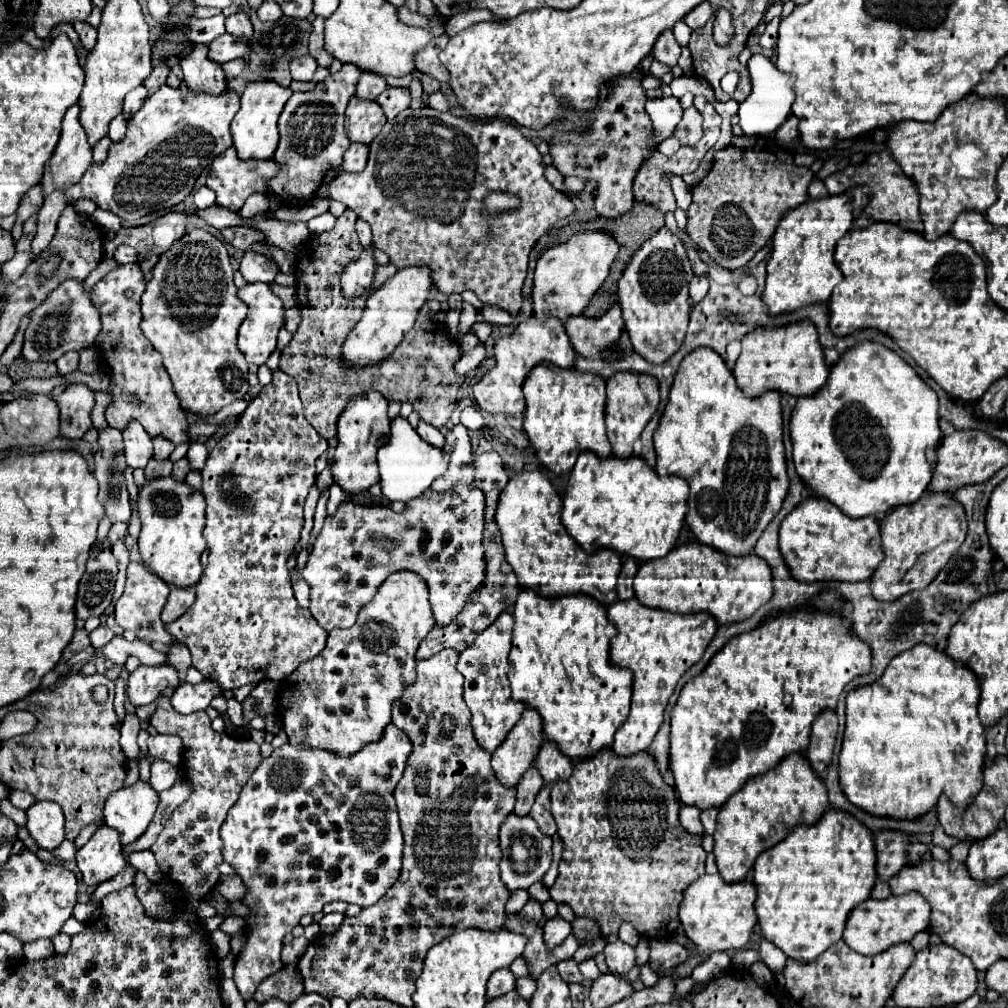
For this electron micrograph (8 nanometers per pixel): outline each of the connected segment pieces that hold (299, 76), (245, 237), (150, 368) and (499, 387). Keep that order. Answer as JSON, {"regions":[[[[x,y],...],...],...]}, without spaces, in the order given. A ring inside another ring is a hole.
{"regions":[[[[300,56],[296,60],[292,60],[290,64],[290,74],[292,74],[292,80],[298,80],[298,82],[310,82],[310,78],[314,76],[318,64],[312,56]]],[[[226,228],[220,232],[224,242],[236,246],[236,248],[242,248],[242,250],[248,250],[250,244],[254,242],[262,242],[264,234],[262,232],[256,232],[256,230],[246,230],[246,228]]],[[[138,262],[122,264],[106,274],[92,288],[92,304],[96,304],[102,320],[100,336],[94,340],[100,360],[110,368],[108,396],[112,402],[106,408],[106,422],[110,428],[124,430],[132,420],[140,422],[150,438],[162,436],[174,444],[190,442],[186,412],[180,408],[180,400],[172,390],[170,376],[162,364],[162,356],[152,348],[148,338],[140,330],[140,296],[146,288],[144,274]]],[[[530,316],[526,322],[522,322],[514,334],[504,336],[494,346],[496,352],[496,366],[486,372],[486,376],[472,388],[476,406],[482,412],[490,414],[508,414],[508,416],[522,416],[524,414],[524,396],[522,396],[522,384],[532,368],[536,368],[542,362],[554,364],[558,368],[572,368],[576,360],[576,352],[572,344],[568,346],[568,336],[564,330],[564,324],[550,316],[546,320],[538,320],[536,316]]]]}

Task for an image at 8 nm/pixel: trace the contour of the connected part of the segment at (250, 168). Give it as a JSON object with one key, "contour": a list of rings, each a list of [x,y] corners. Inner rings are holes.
{"contour":[[[228,148],[228,152],[222,152],[210,166],[210,172],[208,172],[208,178],[206,178],[206,186],[210,190],[216,192],[216,200],[220,206],[224,208],[232,208],[234,212],[238,212],[246,198],[254,192],[266,192],[266,182],[278,172],[278,164],[274,160],[238,160],[236,156],[236,150],[234,148]]]}

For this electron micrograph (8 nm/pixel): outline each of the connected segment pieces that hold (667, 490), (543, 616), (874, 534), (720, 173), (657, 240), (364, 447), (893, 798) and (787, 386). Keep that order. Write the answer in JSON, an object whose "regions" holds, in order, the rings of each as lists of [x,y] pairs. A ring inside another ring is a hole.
{"regions":[[[[582,452],[578,456],[578,462],[574,466],[574,470],[570,472],[570,480],[568,480],[568,488],[566,488],[566,494],[563,497],[562,507],[562,524],[568,528],[568,534],[580,544],[580,548],[584,548],[584,552],[594,552],[596,548],[612,548],[616,554],[620,556],[632,556],[634,560],[638,562],[646,562],[646,560],[654,560],[654,558],[662,558],[666,556],[674,546],[676,546],[676,540],[680,536],[680,530],[682,530],[682,524],[684,524],[684,516],[688,512],[688,484],[684,484],[684,480],[680,476],[666,476],[666,478],[660,478],[642,458],[606,458],[606,460],[600,460],[596,454],[592,452]]],[[[520,590],[518,600],[514,604],[514,620],[516,620],[516,628],[514,628],[514,640],[512,640],[512,650],[510,650],[510,670],[508,670],[508,678],[510,678],[510,688],[512,688],[512,700],[516,702],[524,702],[528,708],[536,710],[542,718],[542,732],[544,738],[548,742],[554,742],[558,746],[558,750],[562,754],[566,754],[572,760],[582,760],[582,758],[592,758],[594,754],[598,754],[604,748],[610,748],[614,742],[614,734],[620,728],[620,724],[624,724],[628,712],[630,712],[630,698],[632,698],[632,672],[626,668],[618,668],[612,666],[608,662],[610,656],[610,640],[616,636],[616,628],[610,624],[606,608],[602,604],[598,604],[594,598],[586,596],[586,594],[572,594],[572,596],[564,596],[564,598],[542,598],[532,590]]],[[[810,496],[802,504],[798,504],[780,526],[780,554],[788,564],[788,570],[796,580],[816,582],[816,580],[846,580],[846,582],[860,582],[870,580],[876,566],[884,560],[884,552],[880,548],[880,526],[876,518],[850,518],[842,514],[836,506],[832,506],[824,498]]],[[[728,146],[714,154],[710,174],[692,188],[686,234],[726,270],[740,270],[772,238],[784,212],[808,200],[808,186],[814,174],[796,166],[790,154],[772,148]]],[[[662,228],[658,234],[654,234],[648,242],[642,244],[642,248],[634,254],[634,258],[630,260],[630,264],[626,266],[618,282],[618,304],[622,308],[626,332],[630,336],[634,350],[650,364],[664,364],[672,354],[678,352],[678,348],[684,342],[686,328],[688,328],[688,316],[692,308],[692,300],[688,296],[688,284],[692,276],[694,274],[692,274],[682,240],[678,238],[678,234],[670,232],[668,228]]],[[[372,390],[362,396],[350,398],[346,410],[338,420],[338,446],[330,462],[330,472],[334,482],[350,496],[368,490],[380,480],[376,464],[376,448],[380,448],[380,440],[388,436],[390,420],[386,410],[388,410],[388,400],[384,400],[384,396]]],[[[916,644],[914,648],[896,656],[888,664],[888,668],[886,668],[884,676],[880,676],[880,680],[876,680],[870,686],[852,690],[846,698],[846,730],[844,730],[844,740],[842,740],[840,764],[838,764],[838,776],[840,776],[840,786],[842,786],[844,796],[854,806],[862,808],[868,814],[878,816],[878,818],[892,818],[892,820],[918,820],[920,816],[928,814],[938,804],[938,798],[942,794],[946,794],[948,800],[952,800],[952,804],[958,804],[960,808],[968,808],[968,804],[974,800],[976,792],[980,792],[980,788],[982,788],[980,776],[982,776],[984,754],[986,754],[986,730],[978,718],[978,700],[980,700],[980,686],[978,686],[976,676],[966,666],[950,660],[946,656],[946,652],[940,652],[928,644]]],[[[808,322],[790,324],[784,328],[756,328],[742,338],[742,352],[734,366],[736,384],[748,398],[758,398],[764,392],[776,390],[796,398],[812,396],[828,378],[824,352],[818,342],[816,328]]]]}

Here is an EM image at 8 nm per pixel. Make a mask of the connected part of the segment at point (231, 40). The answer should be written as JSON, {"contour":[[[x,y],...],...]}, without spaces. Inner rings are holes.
{"contour":[[[224,34],[208,44],[208,60],[216,60],[216,64],[224,64],[234,58],[244,58],[248,54],[248,48],[250,48],[248,42],[232,34]]]}

